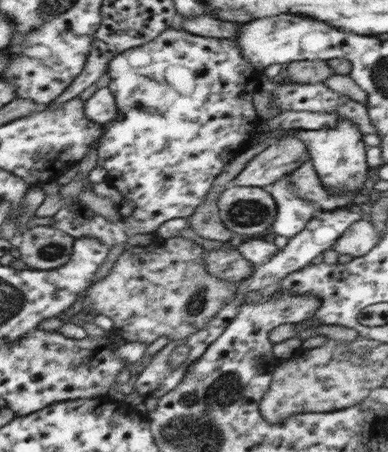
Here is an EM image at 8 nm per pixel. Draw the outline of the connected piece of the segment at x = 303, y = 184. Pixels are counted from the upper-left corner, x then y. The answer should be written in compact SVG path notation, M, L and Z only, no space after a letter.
M309 159L303 161L294 171L289 174L289 182L293 182L293 188L297 188L297 194L305 197L305 200L313 202L319 206L320 211L329 211L345 207L348 203L360 201L360 195L345 195L345 197L335 197L331 191L323 187L322 180L319 179L318 172L315 171L314 164Z

